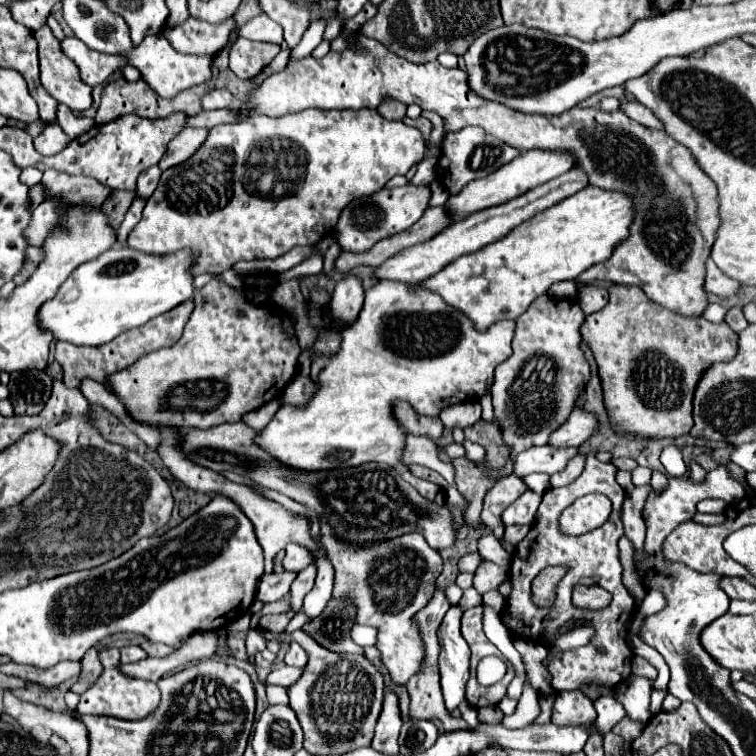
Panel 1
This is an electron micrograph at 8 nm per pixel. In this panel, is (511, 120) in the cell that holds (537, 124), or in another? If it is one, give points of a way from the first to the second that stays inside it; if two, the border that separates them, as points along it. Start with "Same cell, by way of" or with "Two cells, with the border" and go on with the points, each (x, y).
Same cell, by way of (524, 126)

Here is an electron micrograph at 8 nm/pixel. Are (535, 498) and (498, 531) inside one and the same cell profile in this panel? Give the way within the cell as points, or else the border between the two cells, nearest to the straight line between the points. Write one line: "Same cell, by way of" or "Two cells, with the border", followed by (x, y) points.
Two cells, with the border (506, 528), (501, 523), (503, 511), (528, 490)

